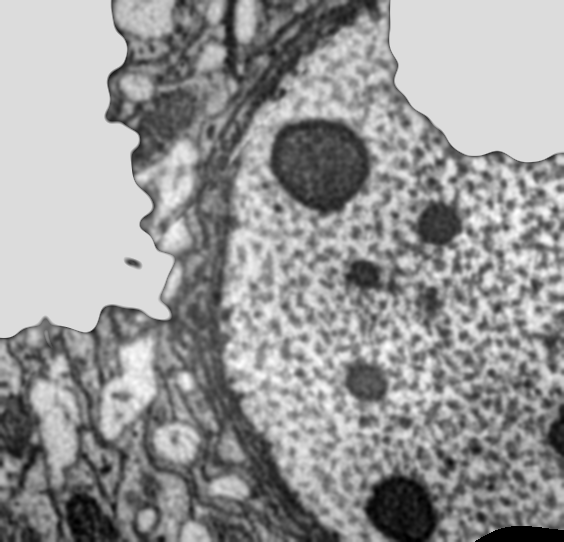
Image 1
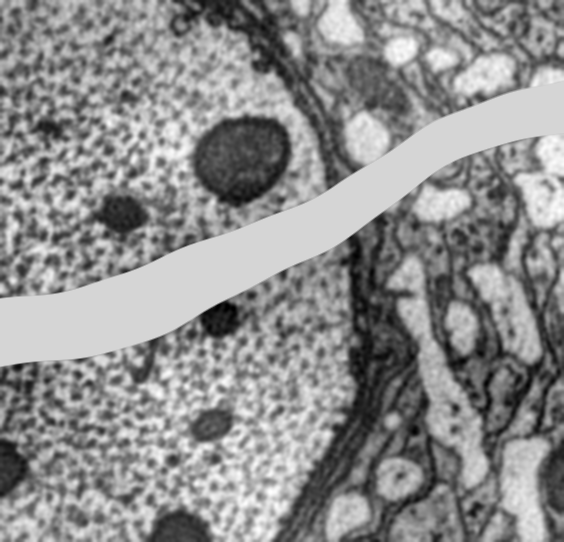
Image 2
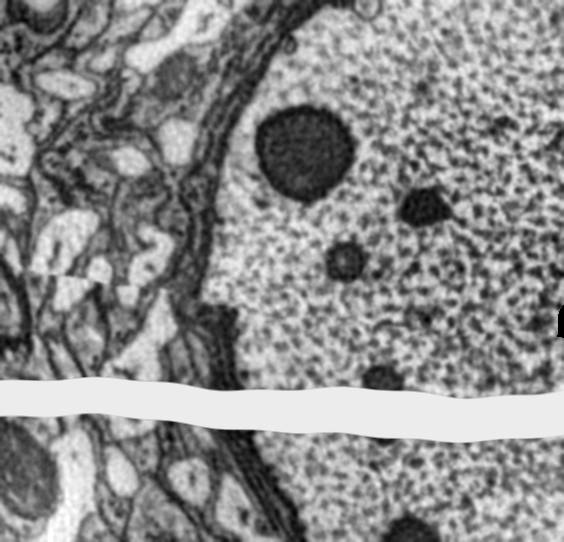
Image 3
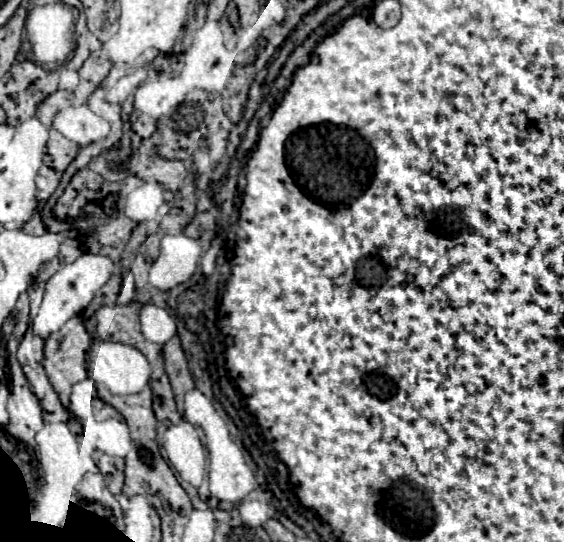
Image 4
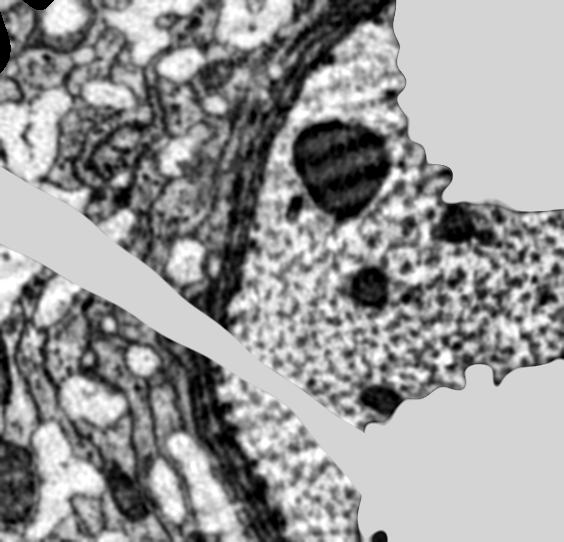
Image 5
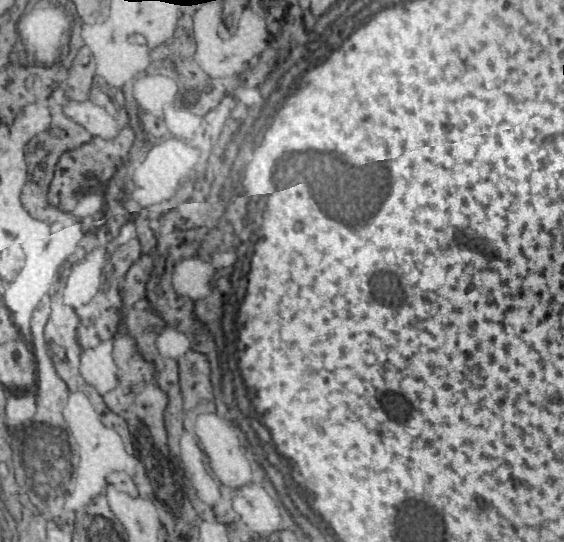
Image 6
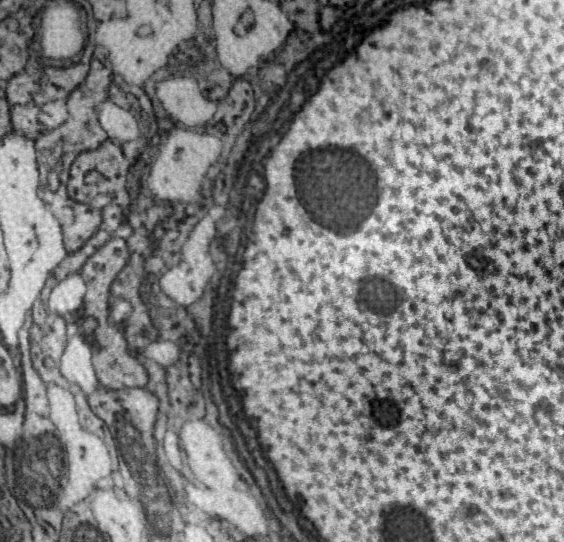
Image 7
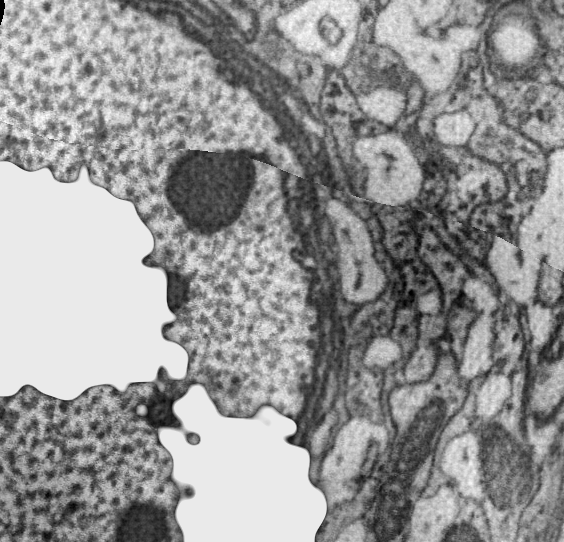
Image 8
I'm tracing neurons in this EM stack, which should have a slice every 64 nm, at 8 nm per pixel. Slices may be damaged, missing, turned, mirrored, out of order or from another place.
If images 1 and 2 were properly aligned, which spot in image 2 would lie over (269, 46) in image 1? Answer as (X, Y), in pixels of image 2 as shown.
(278, 18)

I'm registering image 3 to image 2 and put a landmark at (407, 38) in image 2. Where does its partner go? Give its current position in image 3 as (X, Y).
(131, 44)

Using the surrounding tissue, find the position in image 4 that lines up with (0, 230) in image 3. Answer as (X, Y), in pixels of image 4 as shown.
(7, 281)

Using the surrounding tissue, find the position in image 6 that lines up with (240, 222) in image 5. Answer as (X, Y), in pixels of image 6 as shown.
(242, 235)

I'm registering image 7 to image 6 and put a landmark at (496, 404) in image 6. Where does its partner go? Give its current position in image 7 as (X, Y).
(481, 409)

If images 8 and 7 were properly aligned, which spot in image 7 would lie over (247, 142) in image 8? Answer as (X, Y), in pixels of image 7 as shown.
(328, 139)

